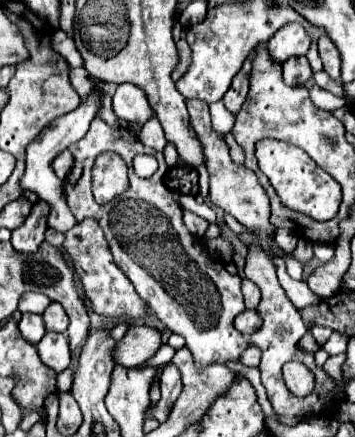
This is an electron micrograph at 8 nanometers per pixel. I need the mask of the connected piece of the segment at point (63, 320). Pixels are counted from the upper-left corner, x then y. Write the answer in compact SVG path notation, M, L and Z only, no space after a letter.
M51 302L47 306L47 310L43 312L43 320L45 320L45 328L49 332L65 332L69 326L69 318L57 302Z

